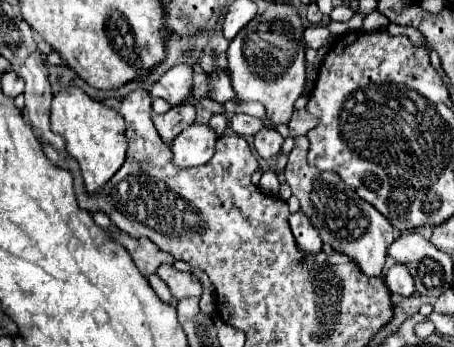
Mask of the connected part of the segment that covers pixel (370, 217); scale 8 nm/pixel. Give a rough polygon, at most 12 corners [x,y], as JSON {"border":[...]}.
{"border":[[295,138],[285,178],[323,242],[381,276],[389,220]]}

